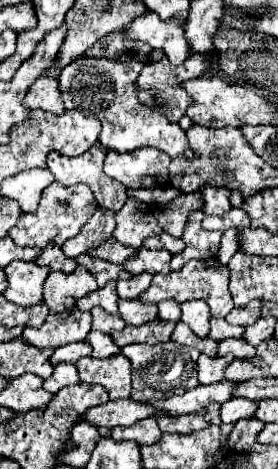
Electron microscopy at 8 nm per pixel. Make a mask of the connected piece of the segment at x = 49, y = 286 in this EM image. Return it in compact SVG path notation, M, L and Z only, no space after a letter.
M81 265L71 275L51 271L43 285L43 303L49 307L51 313L63 313L73 309L77 299L85 297L95 289L97 289L95 277L87 273L87 269L83 269Z

